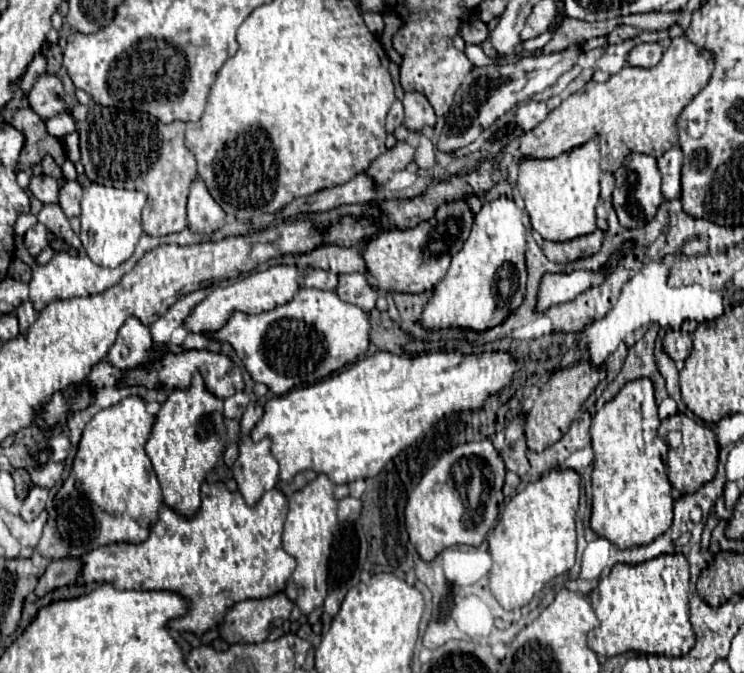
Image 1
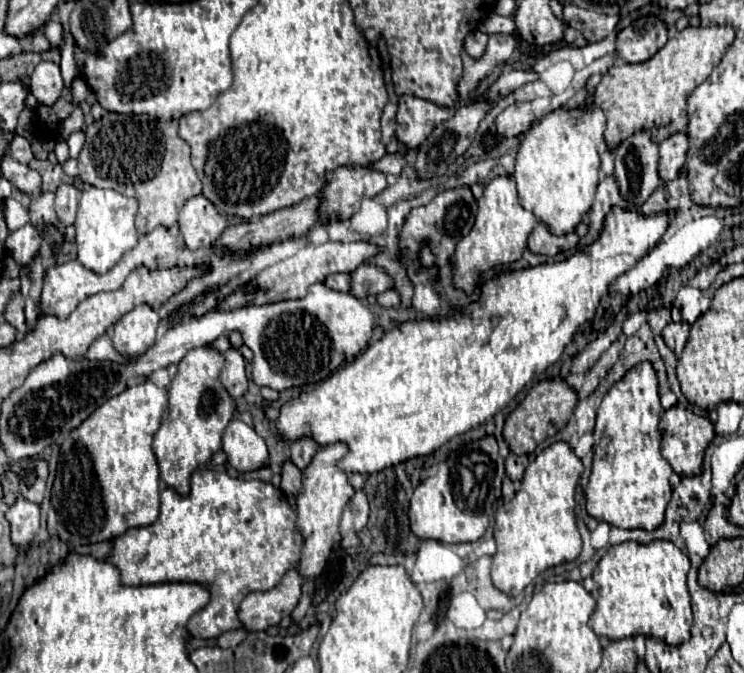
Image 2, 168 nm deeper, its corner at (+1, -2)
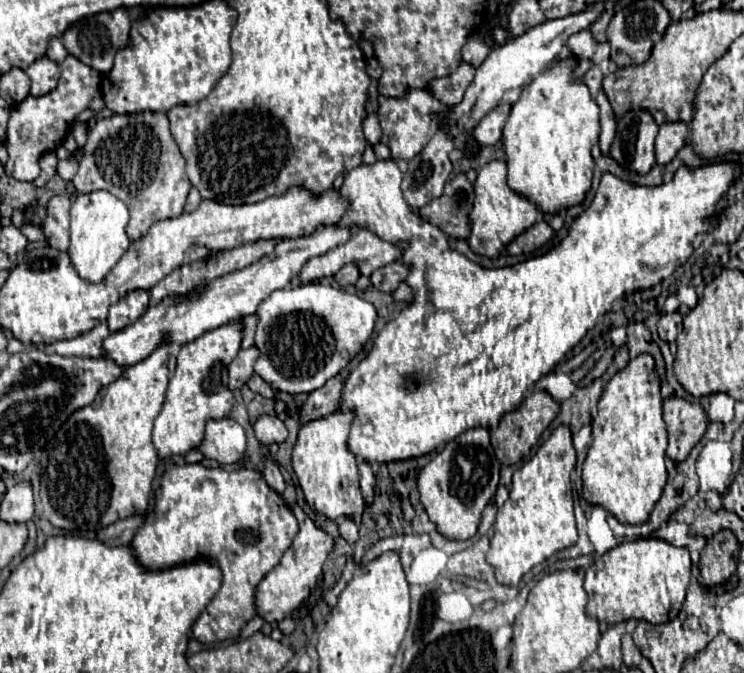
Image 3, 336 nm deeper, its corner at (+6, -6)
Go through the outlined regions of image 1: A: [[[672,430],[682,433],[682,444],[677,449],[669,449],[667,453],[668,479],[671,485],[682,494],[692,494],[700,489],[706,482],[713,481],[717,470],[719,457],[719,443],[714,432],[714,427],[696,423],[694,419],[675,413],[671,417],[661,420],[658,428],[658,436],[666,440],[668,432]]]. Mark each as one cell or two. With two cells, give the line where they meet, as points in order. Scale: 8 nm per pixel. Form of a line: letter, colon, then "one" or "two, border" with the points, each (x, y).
A: one

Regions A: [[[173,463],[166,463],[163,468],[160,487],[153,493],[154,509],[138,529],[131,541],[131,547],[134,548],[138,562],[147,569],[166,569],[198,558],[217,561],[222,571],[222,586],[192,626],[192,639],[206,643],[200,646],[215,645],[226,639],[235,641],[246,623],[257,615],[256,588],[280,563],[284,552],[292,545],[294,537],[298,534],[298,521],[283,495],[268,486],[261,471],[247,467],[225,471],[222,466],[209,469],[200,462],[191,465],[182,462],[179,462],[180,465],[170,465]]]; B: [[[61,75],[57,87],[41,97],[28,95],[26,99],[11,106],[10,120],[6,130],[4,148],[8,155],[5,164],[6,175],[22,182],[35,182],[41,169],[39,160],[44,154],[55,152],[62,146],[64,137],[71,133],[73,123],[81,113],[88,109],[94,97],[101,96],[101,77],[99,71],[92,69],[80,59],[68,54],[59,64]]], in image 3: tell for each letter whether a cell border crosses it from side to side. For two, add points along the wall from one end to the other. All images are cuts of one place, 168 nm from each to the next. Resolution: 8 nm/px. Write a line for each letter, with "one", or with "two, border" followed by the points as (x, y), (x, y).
A: one
B: one

